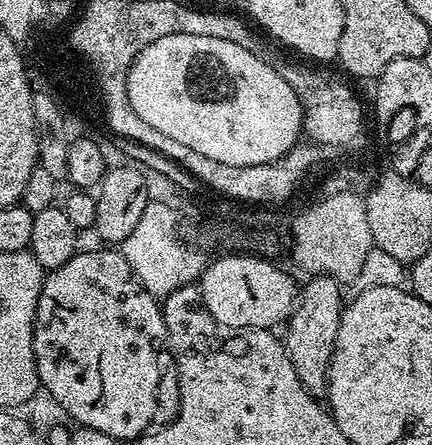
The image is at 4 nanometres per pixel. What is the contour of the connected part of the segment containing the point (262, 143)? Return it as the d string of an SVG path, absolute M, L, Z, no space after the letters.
M175 33L151 41L133 58L125 88L131 109L147 125L215 161L223 161L223 165L250 167L274 162L292 150L303 135L302 105L291 85L266 58L243 49L243 45L219 41L219 37Z

